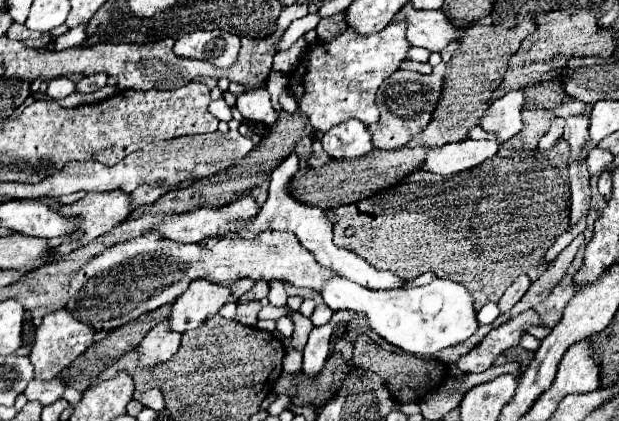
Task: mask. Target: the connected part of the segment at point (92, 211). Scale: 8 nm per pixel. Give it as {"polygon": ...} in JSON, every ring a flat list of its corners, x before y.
{"polygon":[[107,191,107,193,87,193,73,205,61,205,61,215,79,215,83,231,81,243,63,243,55,249,57,255,67,255,75,247,81,247,95,237,119,227,127,215,131,213,131,195,123,191]]}

